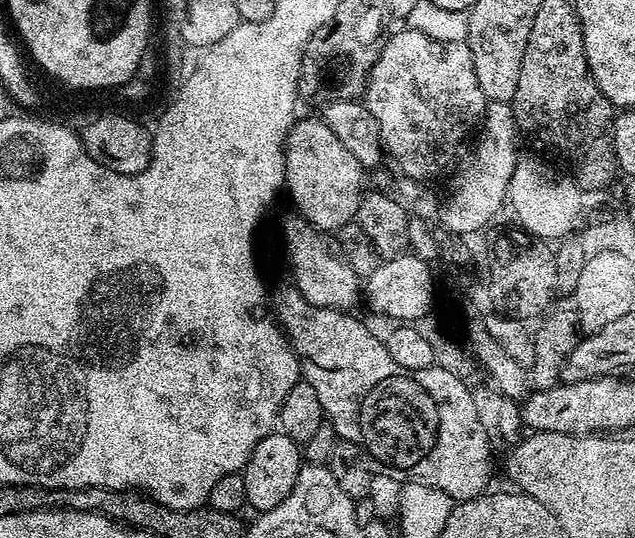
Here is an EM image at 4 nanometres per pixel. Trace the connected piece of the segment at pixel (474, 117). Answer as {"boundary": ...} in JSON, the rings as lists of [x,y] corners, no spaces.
{"boundary":[[[412,28],[402,31],[384,39],[381,54],[367,75],[365,103],[380,127],[386,155],[395,159],[399,172],[409,179],[431,182],[459,155],[464,155],[473,133],[482,125],[489,102],[485,94],[481,94],[481,86],[477,86],[477,70],[473,70],[473,54],[466,42],[437,42],[429,38],[429,34],[421,34]]]}

